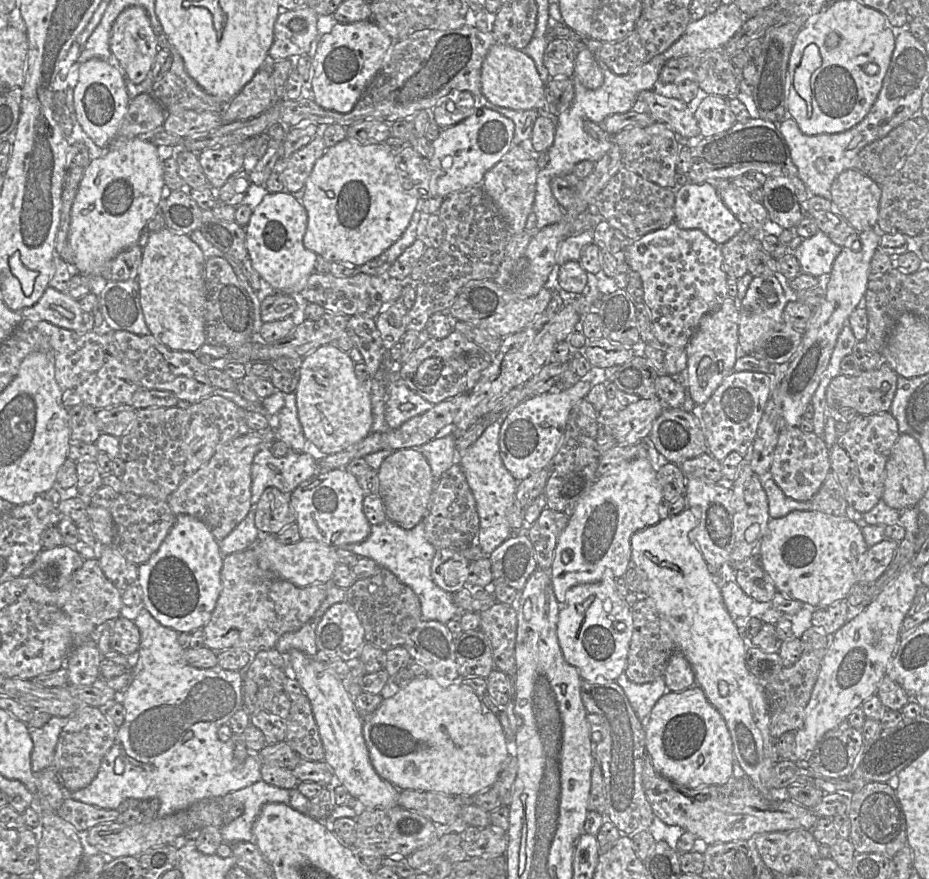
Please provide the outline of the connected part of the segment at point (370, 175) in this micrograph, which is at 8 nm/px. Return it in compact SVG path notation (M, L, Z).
M349 137L327 148L304 185L302 204L307 212L307 227L303 237L306 249L329 262L362 266L378 257L404 233L418 205L419 194L412 182L400 180L395 158L386 143L362 145Z

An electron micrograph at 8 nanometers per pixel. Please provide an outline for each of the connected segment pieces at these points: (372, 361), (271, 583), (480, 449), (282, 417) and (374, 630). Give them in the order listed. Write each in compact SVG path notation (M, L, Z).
M313 272L299 294L308 303L316 303L325 310L348 316L346 332L360 351L370 374L370 382L383 363L384 348L377 330L375 318L390 303L400 299L407 281L399 281L388 273L369 275L358 272L345 278L337 278L330 273Z
M258 543L223 558L221 583L216 606L210 620L203 627L205 646L216 652L238 647L256 654L275 648L282 635L299 630L313 618L325 600L328 589L325 583L299 587L280 578L269 568L263 568L258 556Z
M508 413L489 425L481 437L462 453L459 464L476 500L480 519L477 545L485 554L492 554L514 531L509 522L509 512L517 500L518 483L506 468L500 453L500 431Z
M296 393L284 395L284 406L276 416L269 416L270 428L276 433L277 439L283 441L289 450L309 453L316 461L321 462L327 455L322 453L314 444L305 438L302 426L298 419L296 407Z
M381 568L371 577L357 580L347 589L347 602L353 607L364 628L365 640L385 652L404 645L422 620L421 604L415 592L391 571Z

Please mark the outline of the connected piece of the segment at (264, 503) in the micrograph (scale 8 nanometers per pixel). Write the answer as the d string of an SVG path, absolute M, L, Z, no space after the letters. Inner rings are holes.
M268 487L255 506L255 524L261 535L276 535L295 520L291 494Z

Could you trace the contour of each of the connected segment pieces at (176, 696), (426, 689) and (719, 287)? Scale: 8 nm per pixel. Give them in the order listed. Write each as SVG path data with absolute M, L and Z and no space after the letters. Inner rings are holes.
M143 607L139 612L137 618L135 619L135 624L140 631L140 645L135 654L132 657L131 664L128 671L132 672L132 677L127 688L121 693L120 701L124 706L125 718L122 725L117 729L116 738L108 750L108 752L103 757L99 771L95 779L91 782L89 786L84 789L78 790L73 793L69 793L69 797L73 799L96 806L103 809L113 810L118 808L118 806L126 799L138 799L147 800L151 798L157 798L160 801L160 807L157 811L157 818L168 816L179 811L183 811L191 807L192 805L207 799L218 799L221 800L226 795L233 793L235 791L244 789L260 780L262 780L261 767L259 752L265 747L265 737L261 730L257 727L249 724L245 731L241 734L233 734L229 740L222 741L218 737L219 728L229 723L230 718L233 714L239 710L244 709L243 706L243 696L242 696L242 675L239 671L224 670L219 666L215 666L208 669L199 669L188 665L184 658L184 649L180 646L178 642L178 633L170 628L164 627L157 620L155 620L152 615ZM244 740L245 745L248 750L248 757L243 763L239 763L235 760L234 750L235 745L238 741Z
M430 677L412 679L363 722L363 735L372 764L381 778L398 790L434 791L456 797L473 797L492 787L508 760L508 742L497 714L491 712L466 684L442 687Z
M675 221L627 245L625 256L621 250L616 261L618 288L626 289L628 268L641 276L653 332L665 347L686 348L701 318L718 309L728 296L721 245L703 231L680 228Z

